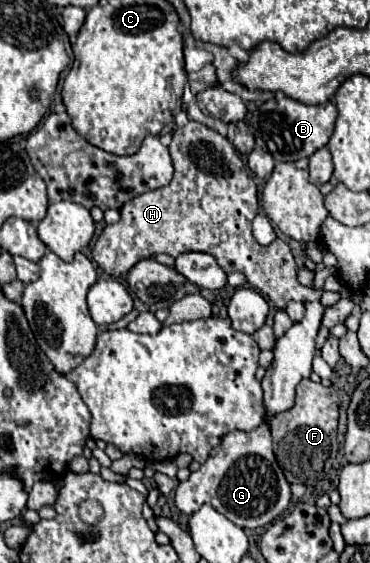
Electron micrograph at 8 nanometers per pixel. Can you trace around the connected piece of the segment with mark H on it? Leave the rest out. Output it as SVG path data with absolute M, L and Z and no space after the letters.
M188 121L174 131L170 155L174 161L174 179L162 189L146 191L126 201L120 209L120 221L106 225L94 243L92 259L104 273L122 277L140 259L148 259L156 253L178 257L186 251L202 251L216 257L224 271L244 273L248 283L264 297L272 299L278 309L284 309L292 299L300 303L318 301L324 291L340 292L346 288L338 274L330 275L322 289L302 287L296 279L298 267L290 247L280 239L262 247L252 237L250 223L260 209L257 185L226 137L202 123Z

